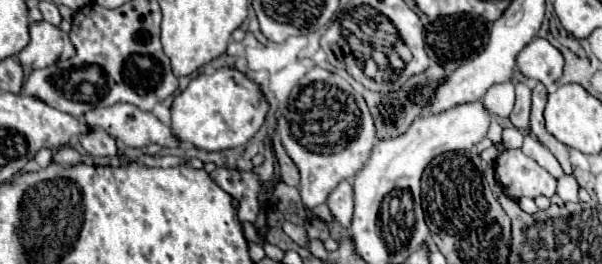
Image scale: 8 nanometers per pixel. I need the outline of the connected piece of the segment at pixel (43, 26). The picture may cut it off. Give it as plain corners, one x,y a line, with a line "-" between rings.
33,21
29,25
29,35
31,39
27,47
19,53
23,67
43,69
75,55
75,47
71,45
67,33
63,33
59,27
51,23

